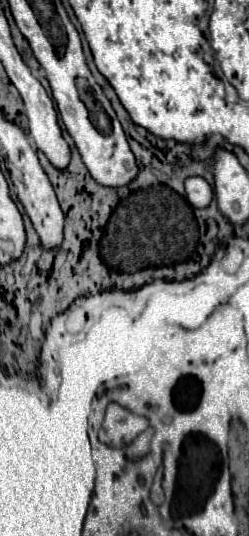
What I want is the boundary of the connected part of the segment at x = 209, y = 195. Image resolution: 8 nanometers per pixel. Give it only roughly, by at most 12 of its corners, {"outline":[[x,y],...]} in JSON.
{"outline":[[203,177],[185,181],[187,200],[197,209],[209,207],[213,187]]}

